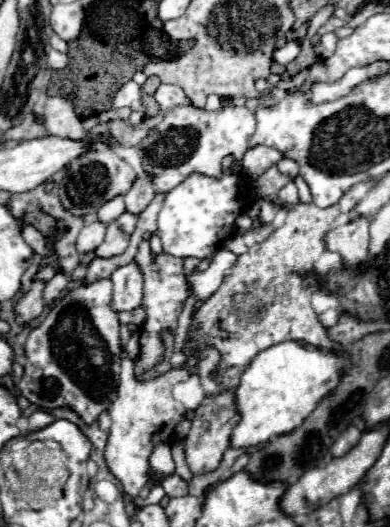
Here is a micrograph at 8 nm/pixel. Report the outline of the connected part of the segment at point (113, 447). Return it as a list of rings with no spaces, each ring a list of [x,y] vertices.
[[[125,352],[121,354],[121,360],[121,384],[117,400],[109,408],[111,428],[105,446],[105,462],[109,472],[121,482],[123,492],[137,498],[149,478],[149,454],[159,442],[169,442],[175,426],[185,418],[185,406],[173,398],[171,388],[191,374],[187,370],[169,370],[151,380],[137,380],[133,376],[133,360],[129,360]]]

